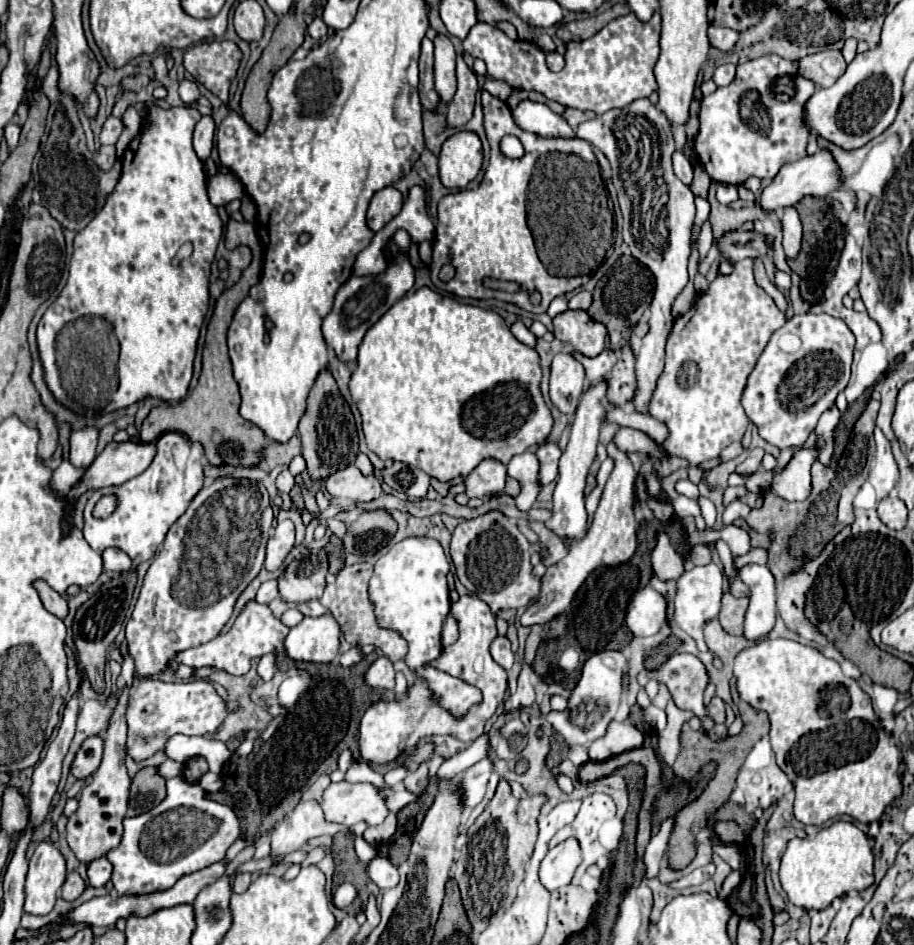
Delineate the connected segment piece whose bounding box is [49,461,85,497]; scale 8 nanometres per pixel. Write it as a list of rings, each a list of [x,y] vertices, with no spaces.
[[[63,461],[55,471],[53,477],[49,481],[49,489],[53,489],[53,493],[57,493],[59,497],[65,497],[71,489],[71,485],[81,479],[81,475],[85,473],[85,469],[75,469],[69,461]]]

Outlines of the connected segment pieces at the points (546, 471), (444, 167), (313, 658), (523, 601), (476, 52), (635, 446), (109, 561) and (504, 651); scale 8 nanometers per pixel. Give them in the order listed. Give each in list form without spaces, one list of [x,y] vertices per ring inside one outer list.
[[[539,447],[537,457],[541,461],[539,477],[541,477],[543,485],[547,485],[557,477],[557,461],[561,457],[561,449],[559,447]]]
[[[473,131],[451,135],[439,153],[439,177],[449,189],[463,189],[483,165],[481,141]]]
[[[333,615],[323,617],[305,617],[299,625],[291,627],[289,635],[285,637],[285,651],[293,661],[311,661],[311,663],[331,663],[339,649],[339,625]]]
[[[493,509],[475,519],[459,523],[451,539],[451,559],[459,581],[469,593],[483,599],[493,613],[499,609],[519,609],[539,597],[539,579],[531,575],[531,545],[517,529],[515,521]]]
[[[631,13],[623,15],[607,23],[591,39],[567,43],[565,67],[559,73],[547,69],[545,53],[535,43],[511,41],[503,31],[489,23],[473,25],[469,35],[463,39],[463,49],[475,59],[483,59],[487,63],[487,75],[493,79],[503,79],[515,89],[535,89],[563,107],[603,115],[609,109],[623,109],[625,105],[657,91],[653,65],[659,57],[659,33],[659,13],[649,21],[639,21]]]
[[[621,427],[617,431],[617,435],[613,437],[613,441],[625,453],[643,453],[647,457],[657,457],[657,459],[661,459],[665,455],[661,445],[657,445],[653,439],[649,439],[645,433],[637,431],[637,429]]]
[[[105,549],[103,567],[105,567],[105,571],[111,571],[111,573],[123,573],[133,567],[133,561],[129,559],[127,553],[123,553],[119,549]]]
[[[497,635],[491,643],[491,655],[495,659],[495,663],[499,663],[505,671],[511,669],[513,665],[513,651],[511,651],[511,643],[507,637],[501,637]]]

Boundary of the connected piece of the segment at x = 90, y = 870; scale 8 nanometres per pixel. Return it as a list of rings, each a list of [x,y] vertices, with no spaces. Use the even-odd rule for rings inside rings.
[[[97,857],[97,861],[91,861],[87,865],[87,875],[91,887],[103,887],[111,879],[111,863],[107,857]]]

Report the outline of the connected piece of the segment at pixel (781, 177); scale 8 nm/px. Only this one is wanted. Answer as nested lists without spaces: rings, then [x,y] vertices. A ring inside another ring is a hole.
[[[817,151],[815,155],[807,155],[805,159],[801,161],[795,161],[795,163],[789,163],[785,165],[777,177],[771,181],[771,185],[767,185],[763,191],[761,191],[761,197],[755,201],[763,211],[779,211],[779,209],[785,209],[785,207],[793,207],[797,205],[797,201],[801,201],[803,197],[807,195],[813,195],[813,197],[825,197],[827,193],[835,191],[835,189],[843,189],[847,187],[841,179],[839,179],[839,169],[833,161],[833,157],[829,155],[829,151]]]

